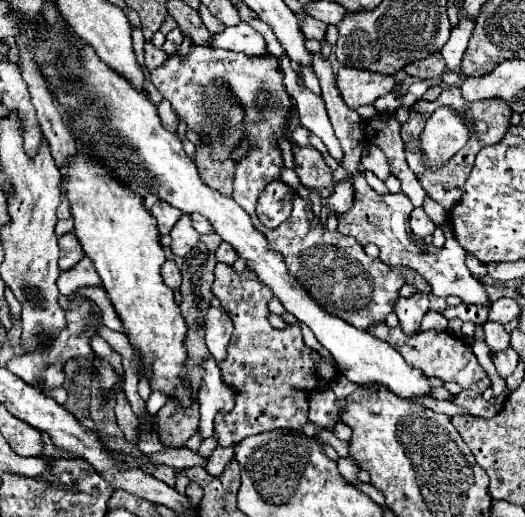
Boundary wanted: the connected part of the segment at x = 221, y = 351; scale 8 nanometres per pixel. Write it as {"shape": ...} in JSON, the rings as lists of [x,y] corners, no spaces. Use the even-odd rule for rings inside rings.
{"shape":[[[209,309],[207,313],[207,349],[211,351],[215,363],[221,363],[227,357],[227,345],[231,341],[233,323],[219,309]]]}

